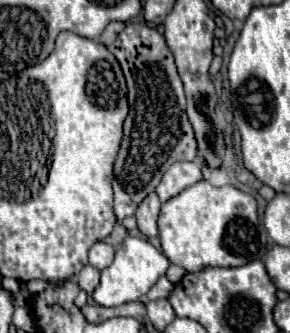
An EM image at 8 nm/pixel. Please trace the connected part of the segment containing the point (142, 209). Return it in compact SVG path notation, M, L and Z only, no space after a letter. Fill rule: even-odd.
M151 192L151 196L147 196L139 204L139 208L135 212L137 228L147 238L155 238L157 236L157 214L159 214L159 208L161 208L161 202L159 202L157 194Z

